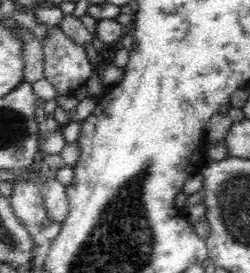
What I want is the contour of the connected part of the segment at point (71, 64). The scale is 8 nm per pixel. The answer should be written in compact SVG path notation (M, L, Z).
M57 26L47 31L43 48L43 77L56 88L56 95L73 96L86 85L94 71L82 46L75 44Z

